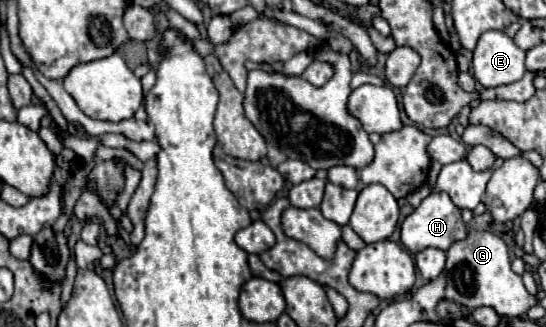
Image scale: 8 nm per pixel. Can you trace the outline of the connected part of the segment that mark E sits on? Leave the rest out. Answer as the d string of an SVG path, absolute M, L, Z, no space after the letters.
M497 30L481 34L473 52L473 76L485 86L503 86L521 80L525 74L525 52L515 42Z

